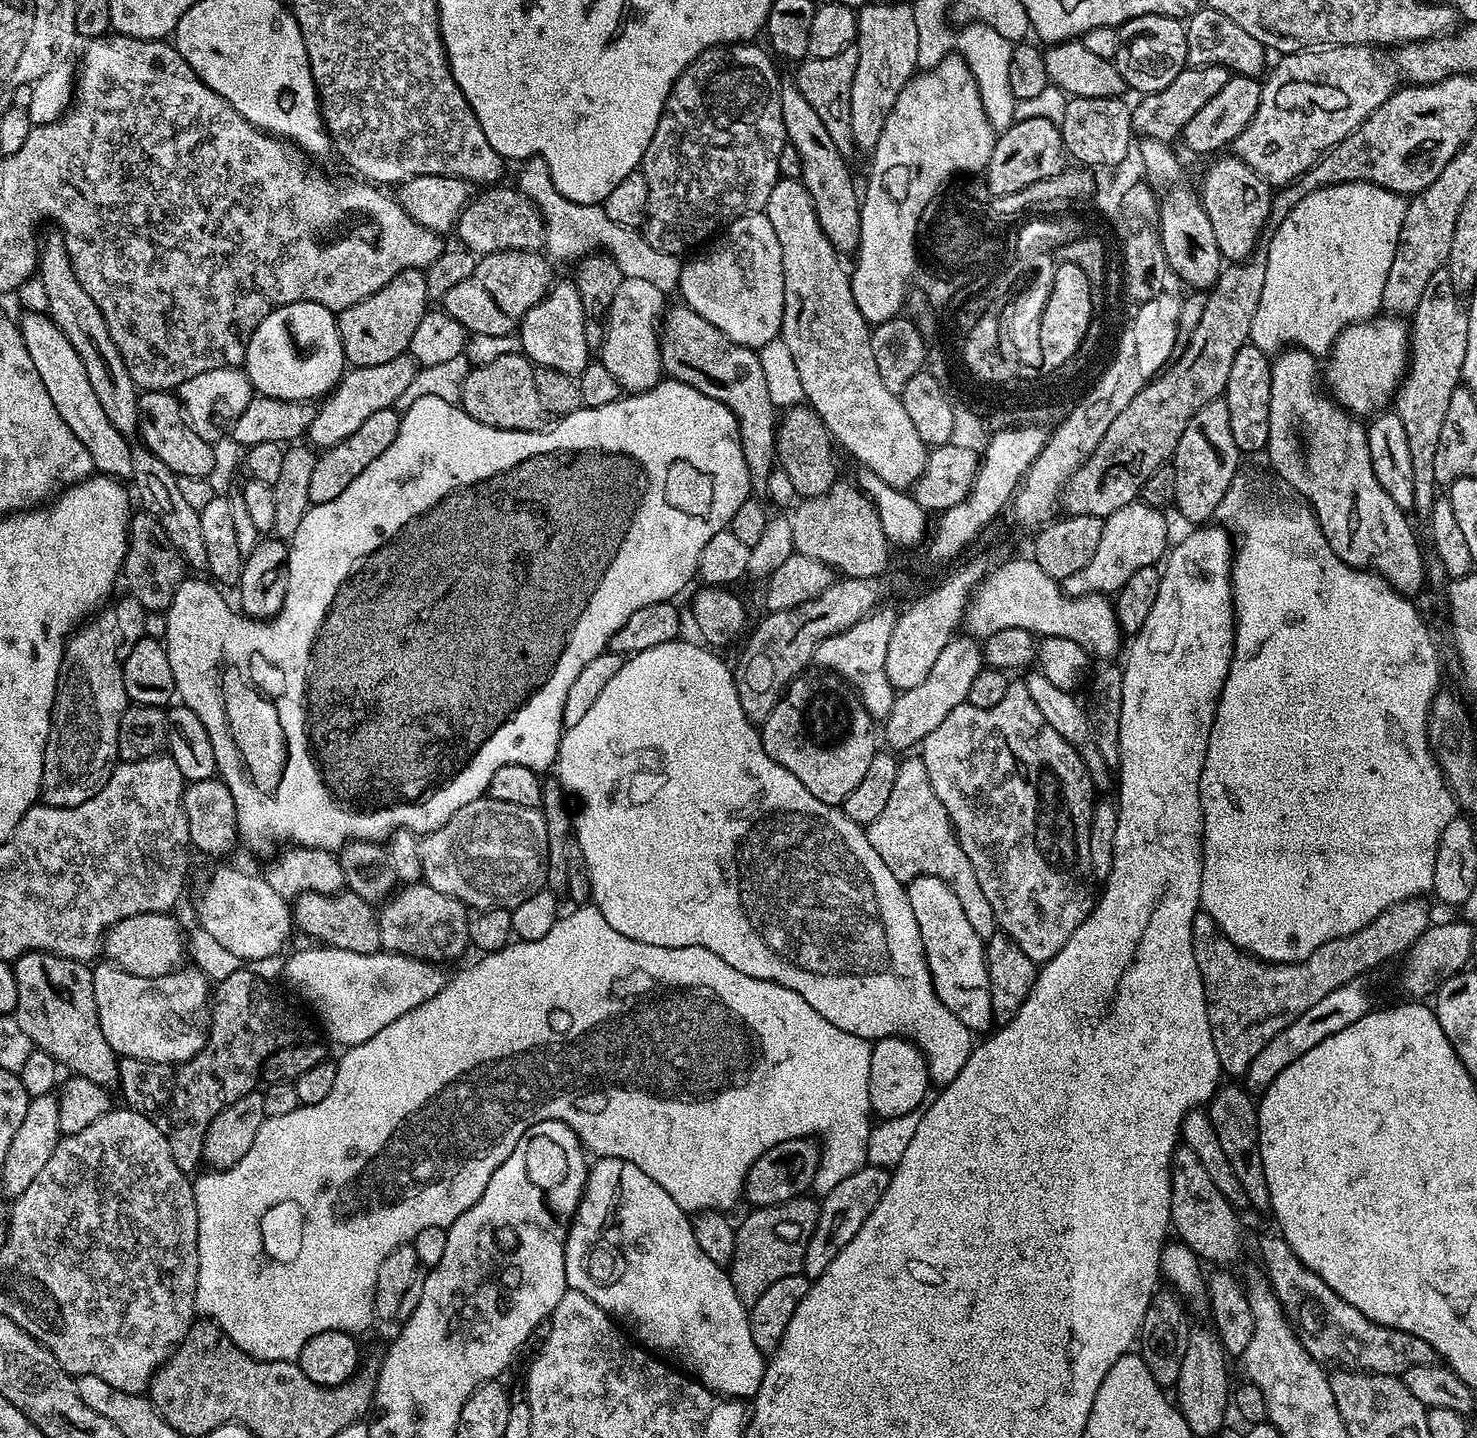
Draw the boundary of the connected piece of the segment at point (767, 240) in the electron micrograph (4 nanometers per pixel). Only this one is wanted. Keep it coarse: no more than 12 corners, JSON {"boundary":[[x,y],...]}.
{"boundary":[[763,212],[681,270],[679,299],[741,349],[782,326],[778,234]]}

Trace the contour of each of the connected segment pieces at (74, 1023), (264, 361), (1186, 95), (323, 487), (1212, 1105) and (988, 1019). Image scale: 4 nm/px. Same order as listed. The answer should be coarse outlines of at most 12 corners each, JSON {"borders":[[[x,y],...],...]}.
{"borders":[[[14,961],[22,1034],[104,1084],[118,1057],[98,1024],[92,968]],[[287,304],[243,367],[270,400],[331,393],[346,371],[336,316]],[[1186,66],[1131,105],[1137,137],[1171,145],[1230,79]],[[377,410],[319,453],[309,505],[334,502],[398,438],[401,413]],[[1239,1083],[1206,1105],[1249,1205],[1267,1213],[1258,1104]],[[946,882],[906,887],[942,1006],[991,1033],[985,941]]]}

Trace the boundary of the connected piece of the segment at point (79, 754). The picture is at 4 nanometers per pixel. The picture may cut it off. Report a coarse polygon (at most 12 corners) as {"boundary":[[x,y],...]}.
{"boundary":[[114,614],[64,646],[40,800],[94,798],[130,701]]}

